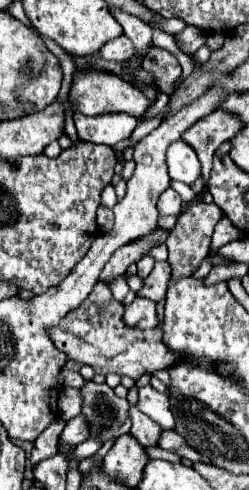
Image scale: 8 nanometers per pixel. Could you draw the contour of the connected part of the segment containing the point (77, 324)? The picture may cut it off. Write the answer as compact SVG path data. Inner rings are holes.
M98 282L90 296L72 312L62 318L54 328L48 328L50 340L64 352L68 358L88 364L96 374L118 374L138 380L144 374L154 374L156 370L168 370L180 362L180 354L170 350L164 342L162 328L140 330L124 322L122 302L112 298L112 292L106 284Z

